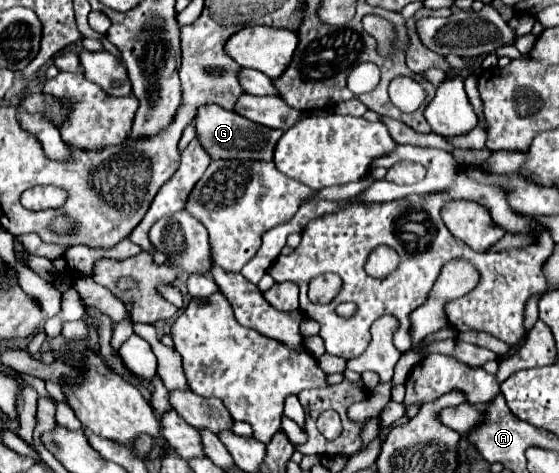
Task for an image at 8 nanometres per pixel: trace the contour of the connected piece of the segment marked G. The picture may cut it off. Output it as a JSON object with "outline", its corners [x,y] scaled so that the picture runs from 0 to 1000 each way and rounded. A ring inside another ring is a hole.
{"outline":[[[383,220],[361,224],[354,233],[351,279],[354,279],[354,292],[361,296],[361,309],[383,338],[426,334],[426,338],[479,338],[479,342],[487,338],[487,321],[490,321],[497,292],[504,292],[504,283],[508,283],[508,275],[483,275],[476,266],[465,266],[458,258],[447,258],[447,254],[426,245],[415,233],[390,228]]]}

